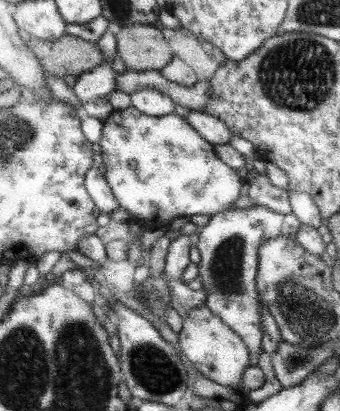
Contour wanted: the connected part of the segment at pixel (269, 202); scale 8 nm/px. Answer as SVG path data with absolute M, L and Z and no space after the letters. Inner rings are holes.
M254 168L249 171L244 180L244 190L232 208L249 208L253 206L265 206L273 209L273 212L289 214L292 212L289 202L289 192L275 187L267 175L260 174Z

